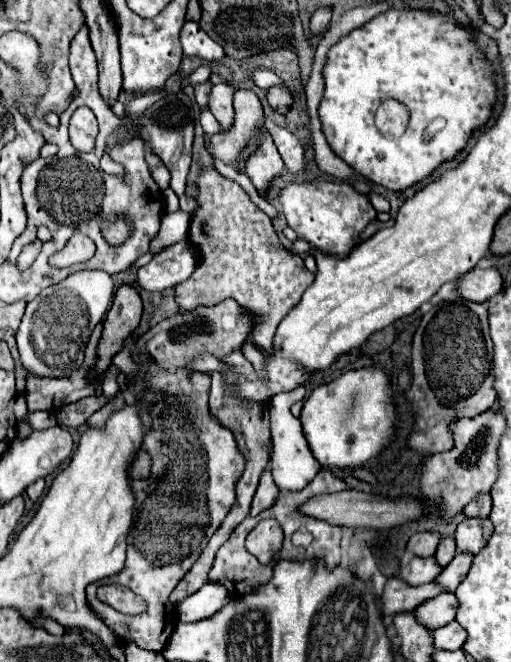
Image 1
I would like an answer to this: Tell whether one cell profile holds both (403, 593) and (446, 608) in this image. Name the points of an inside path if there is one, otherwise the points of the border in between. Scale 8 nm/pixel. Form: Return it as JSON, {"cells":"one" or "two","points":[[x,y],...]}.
{"cells":"two","points":[[412,612],[418,605],[428,602],[428,599],[440,595],[445,590]]}

